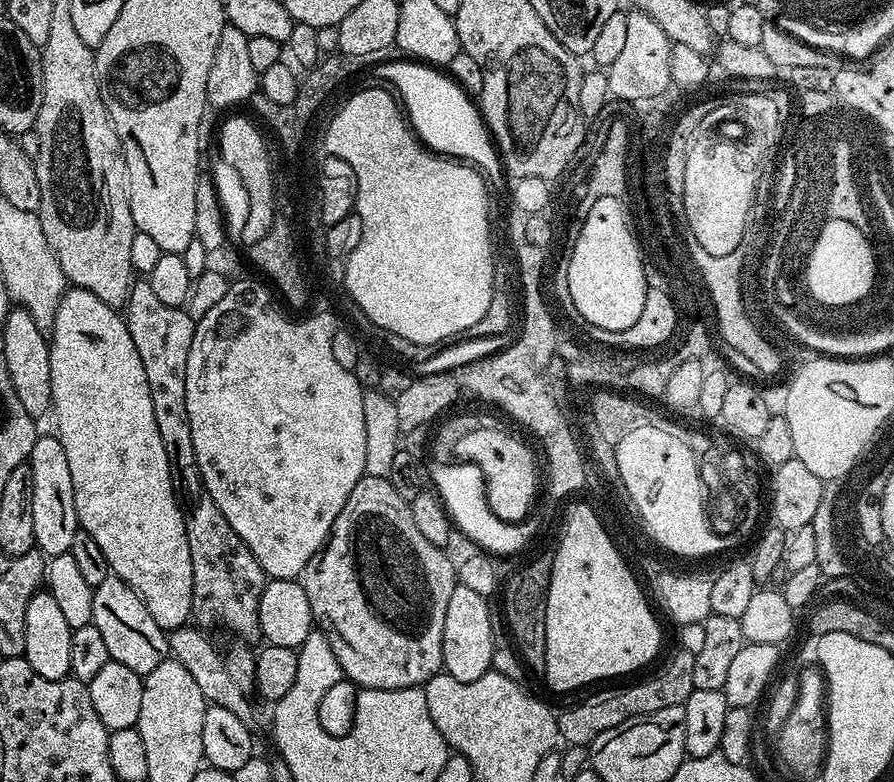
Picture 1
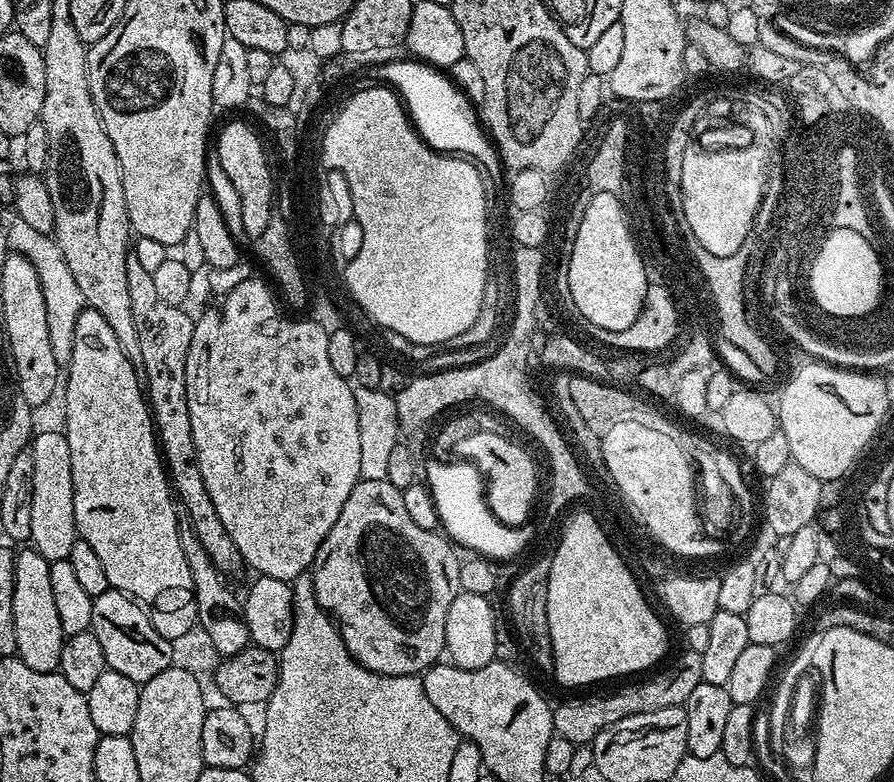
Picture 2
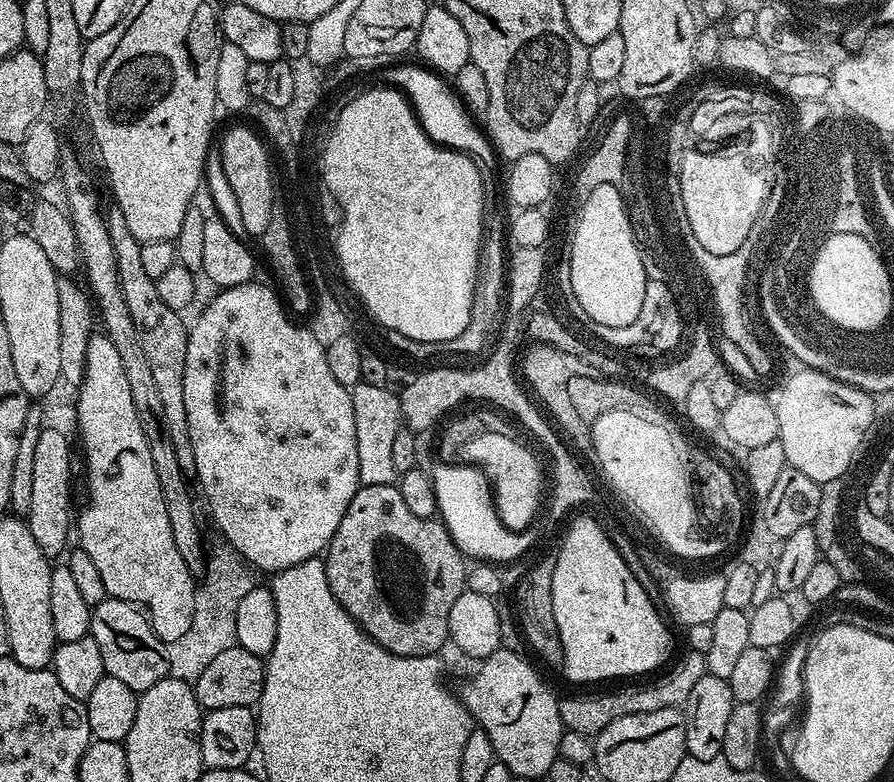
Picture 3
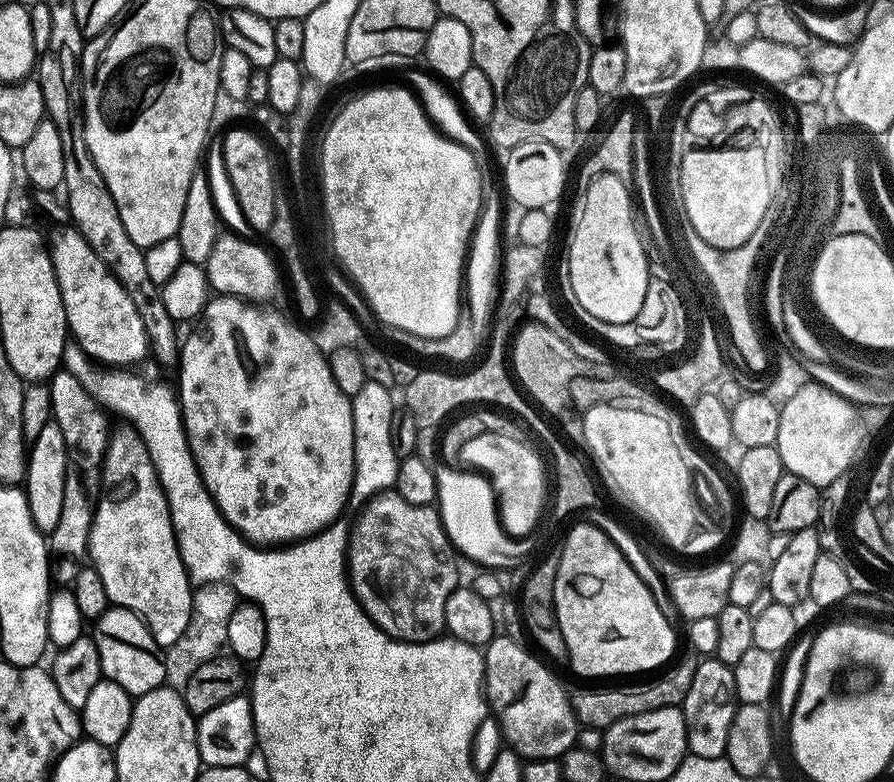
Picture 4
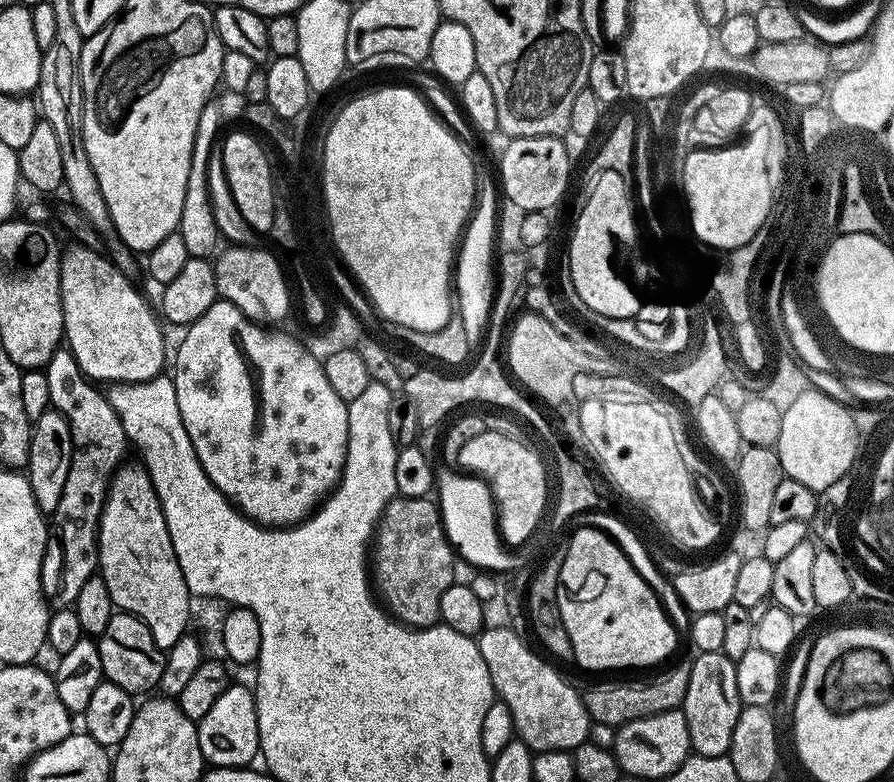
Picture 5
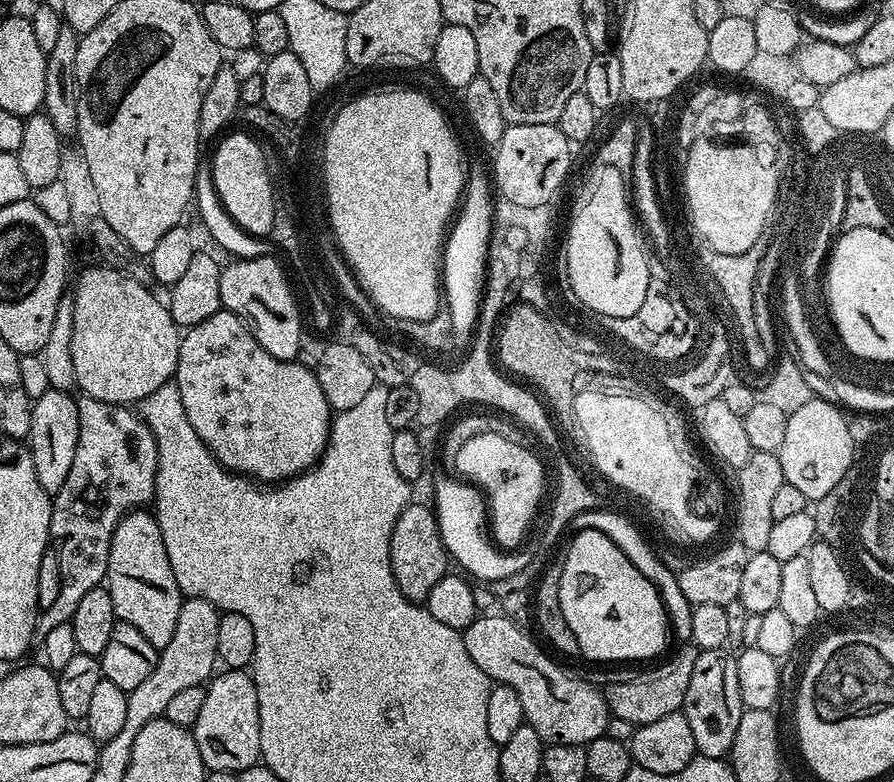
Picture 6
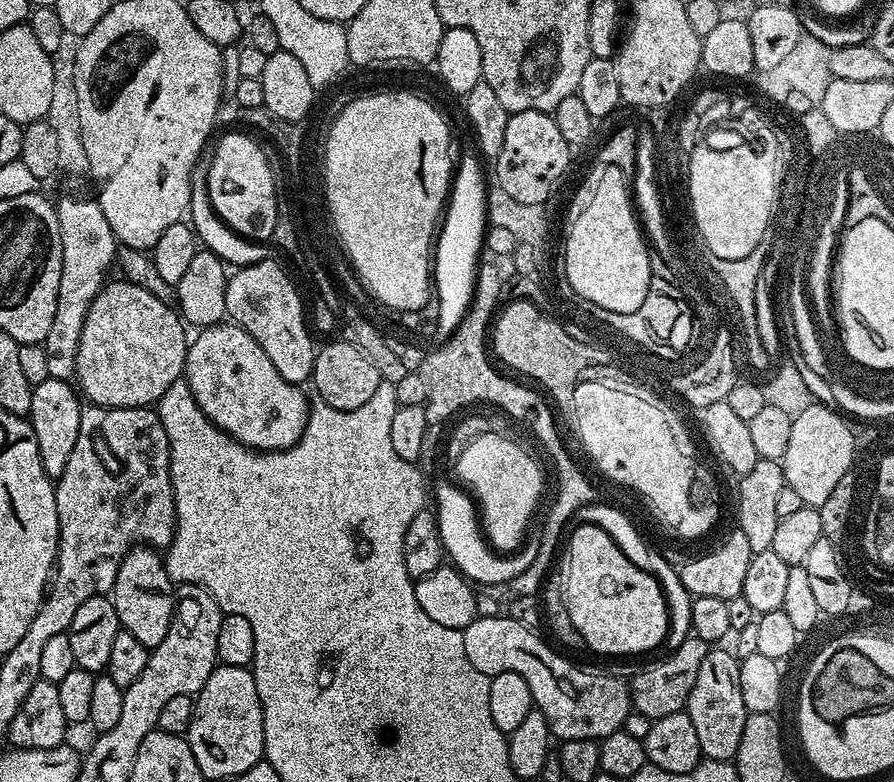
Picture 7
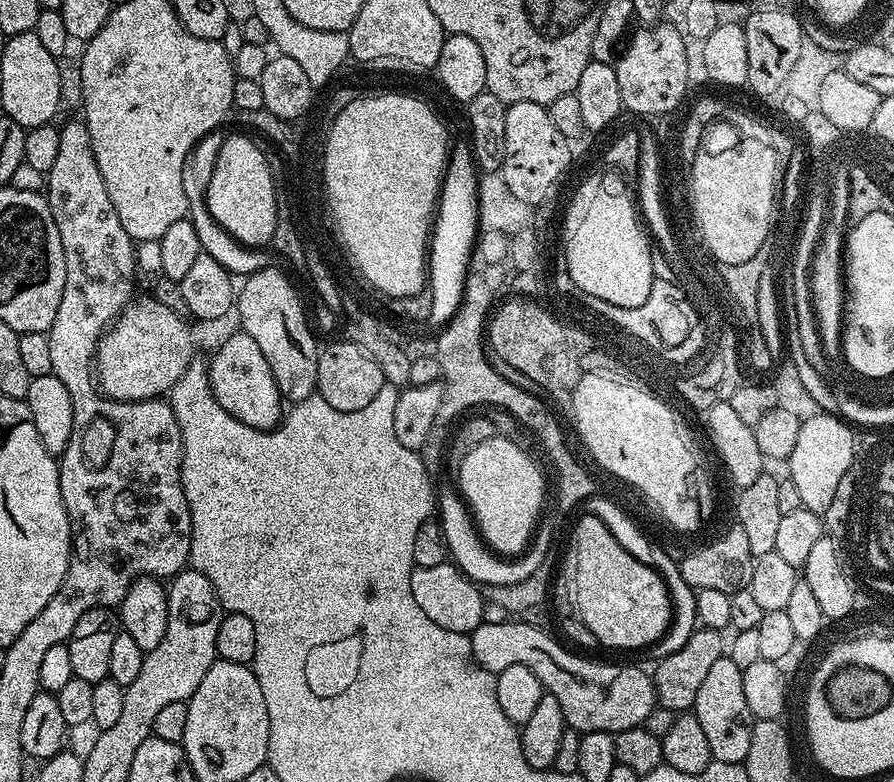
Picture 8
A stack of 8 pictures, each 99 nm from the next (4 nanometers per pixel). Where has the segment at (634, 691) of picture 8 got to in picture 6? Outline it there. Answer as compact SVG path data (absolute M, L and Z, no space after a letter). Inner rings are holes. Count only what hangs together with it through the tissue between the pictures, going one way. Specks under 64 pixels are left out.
M480 614L469 628L463 629L464 645L478 662L478 666L487 674L488 679L510 686L518 690L518 699L522 701L524 719L534 730L538 730L538 738L549 744L583 744L588 745L594 738L605 735L610 713L608 703L604 701L603 691L568 672L563 672L518 625L507 620L501 614Z

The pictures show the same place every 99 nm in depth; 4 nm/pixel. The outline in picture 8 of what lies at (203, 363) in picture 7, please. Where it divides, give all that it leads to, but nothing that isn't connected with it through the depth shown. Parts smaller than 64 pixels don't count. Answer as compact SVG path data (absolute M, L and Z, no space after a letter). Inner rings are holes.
M242 330L211 353L208 360L208 385L218 406L222 406L226 414L238 418L238 422L246 422L246 426L275 428L282 419L282 397L274 370L270 370L270 362L266 362L266 354L262 354L258 342L254 342L254 338Z

